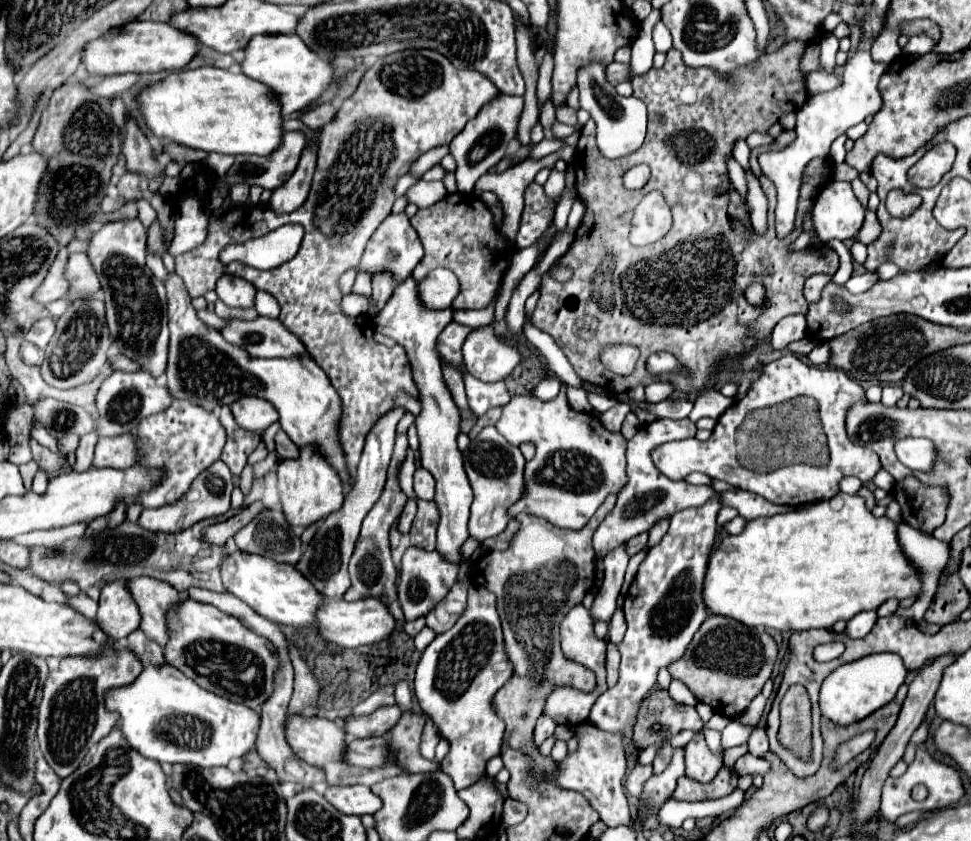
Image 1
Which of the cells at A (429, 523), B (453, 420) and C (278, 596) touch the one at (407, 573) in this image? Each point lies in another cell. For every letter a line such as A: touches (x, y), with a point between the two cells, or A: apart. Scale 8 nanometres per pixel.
A: touches (422, 549)
B: touches (449, 563)
C: apart

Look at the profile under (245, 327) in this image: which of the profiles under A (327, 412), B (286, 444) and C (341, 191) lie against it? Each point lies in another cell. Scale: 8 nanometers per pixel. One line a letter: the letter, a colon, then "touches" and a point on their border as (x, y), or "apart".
A: touches (258, 356)
B: apart
C: touches (294, 334)

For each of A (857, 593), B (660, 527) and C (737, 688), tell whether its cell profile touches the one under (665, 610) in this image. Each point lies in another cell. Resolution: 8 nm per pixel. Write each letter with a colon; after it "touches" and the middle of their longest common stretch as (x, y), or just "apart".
A: touches (702, 582)
B: touches (664, 535)
C: touches (689, 643)

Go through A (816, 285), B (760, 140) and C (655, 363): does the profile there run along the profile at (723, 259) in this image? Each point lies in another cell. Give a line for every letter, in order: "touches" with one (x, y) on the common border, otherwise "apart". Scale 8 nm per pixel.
A: touches (809, 277)
B: touches (764, 146)
C: touches (670, 354)

